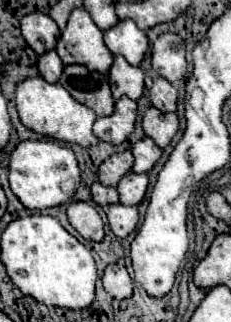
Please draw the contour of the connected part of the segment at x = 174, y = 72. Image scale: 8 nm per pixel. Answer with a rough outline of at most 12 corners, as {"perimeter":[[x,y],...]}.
{"perimeter":[[159,35],[151,49],[153,71],[171,83],[187,71],[183,39]]}

